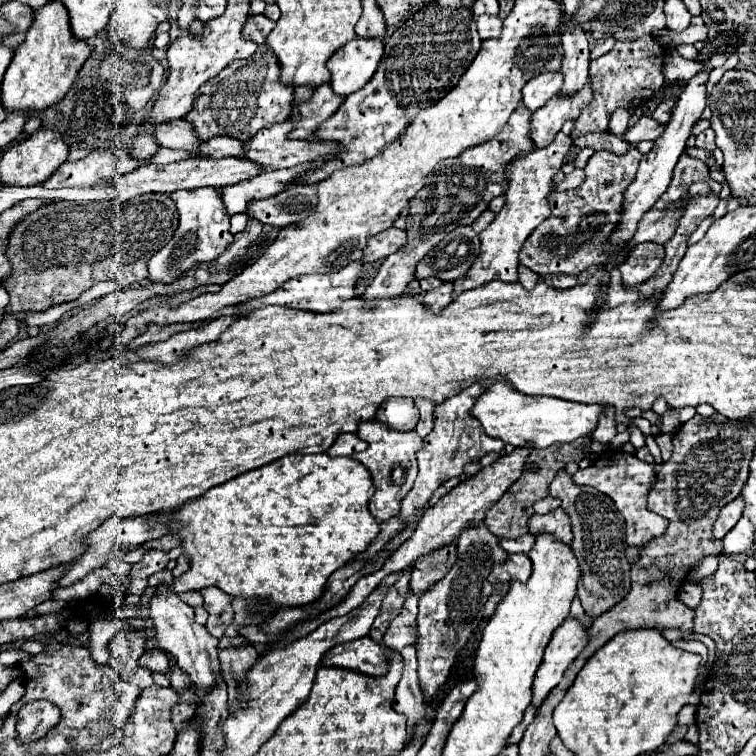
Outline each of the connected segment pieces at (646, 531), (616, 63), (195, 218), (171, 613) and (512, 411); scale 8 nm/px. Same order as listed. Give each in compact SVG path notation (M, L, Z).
M609 451L601 461L589 465L587 469L579 469L573 475L573 481L577 485L591 485L601 493L607 493L615 501L619 513L625 517L625 525L627 525L625 531L627 531L629 547L643 547L651 539L665 533L669 521L665 521L665 517L647 509L647 495L655 483L653 467L645 461L639 461L635 455L625 453L625 451Z
M651 35L637 37L637 41L615 41L615 47L605 53L603 57L591 61L591 79L593 79L593 101L591 105L581 111L581 115L575 119L575 129L571 137L581 137L585 133L595 133L595 131L607 131L607 123L611 113L617 107L633 109L645 99L653 97L657 93L665 79L663 79L663 61L665 61L665 47Z
M215 187L175 191L171 197L179 209L179 227L173 239L147 261L147 281L177 281L177 277L193 265L215 261L233 243L233 235L229 233L229 213L225 213L225 205L221 205L221 197Z
M159 583L155 587L155 595L149 601L149 613L151 613L153 627L155 627L155 639L157 639L159 649L173 655L179 669L189 673L189 677L197 689L197 699L193 699L191 703L199 703L203 693L217 681L217 675L219 675L217 639L213 635L209 635L203 629L203 625L195 623L193 607L187 605L185 601L181 601L181 597L175 591L171 591L171 587L167 587L165 583Z
M507 383L489 387L473 407L473 415L481 421L487 435L499 437L503 443L511 443L513 447L525 447L531 443L535 449L545 449L553 443L569 443L577 437L591 435L597 427L601 411L601 405L571 403L555 397L529 397L515 391Z

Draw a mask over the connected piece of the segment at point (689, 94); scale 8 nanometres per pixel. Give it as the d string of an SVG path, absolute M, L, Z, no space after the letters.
M707 59L701 61L703 69L691 81L687 81L687 85L683 87L683 93L675 101L671 119L667 121L663 135L657 137L655 143L653 143L653 149L647 155L643 155L639 169L637 169L637 175L635 175L635 181L625 191L625 207L623 207L623 215L621 215L621 225L613 233L613 239L609 241L609 249L619 251L633 237L633 233L637 229L637 221L643 217L643 213L649 209L649 205L653 205L665 193L665 189L669 187L671 173L677 165L679 155L685 151L685 141L691 135L691 127L701 119L701 113L707 107L707 79L709 79L707 63L709 63Z

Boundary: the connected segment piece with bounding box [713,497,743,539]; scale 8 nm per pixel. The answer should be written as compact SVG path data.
M737 497L735 501L731 501L729 505L725 505L713 525L713 535L717 539L723 539L735 525L735 521L741 517L741 511L743 511L743 499Z

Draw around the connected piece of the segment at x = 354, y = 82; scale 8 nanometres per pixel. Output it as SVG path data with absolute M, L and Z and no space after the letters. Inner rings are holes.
M355 37L327 61L331 71L331 87L335 93L349 95L359 91L377 71L383 57L383 39Z

